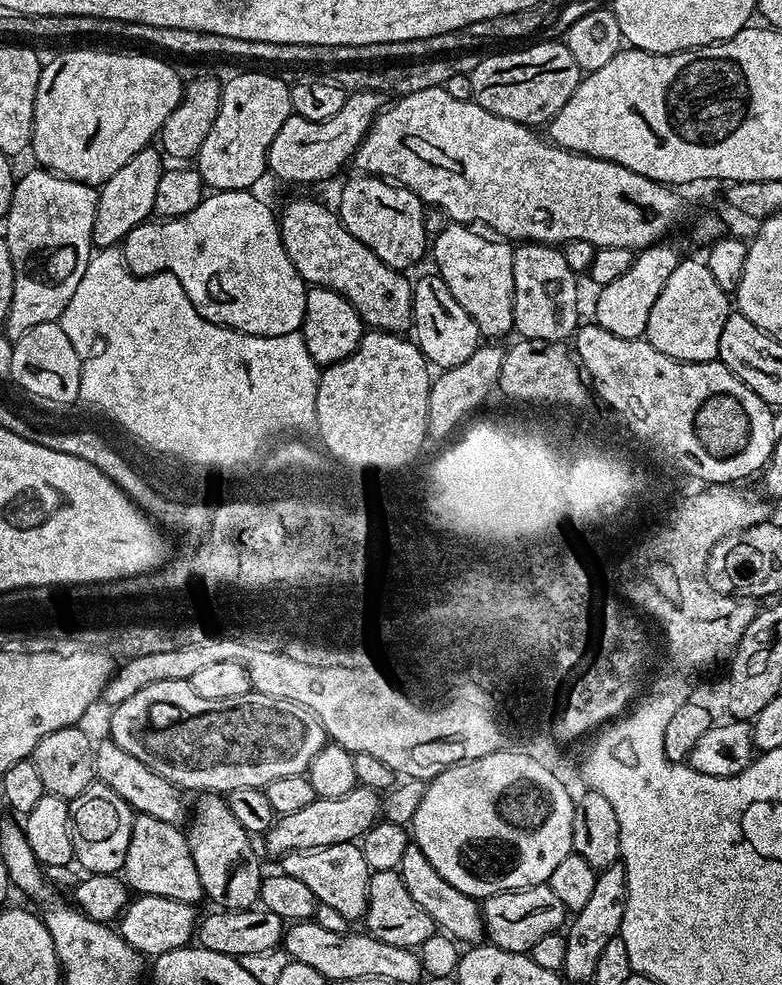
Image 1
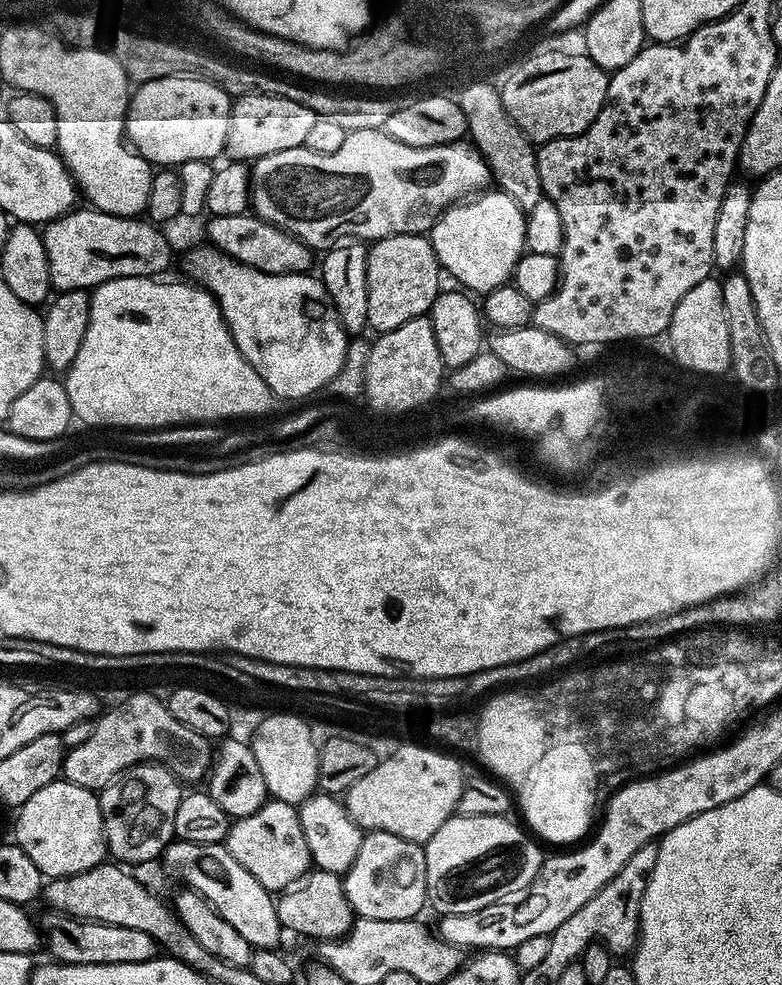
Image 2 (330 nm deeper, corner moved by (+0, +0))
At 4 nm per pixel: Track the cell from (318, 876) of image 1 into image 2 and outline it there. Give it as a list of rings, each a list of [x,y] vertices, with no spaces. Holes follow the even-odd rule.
[[[269,799],[258,811],[241,816],[229,827],[226,847],[266,890],[279,894],[292,887],[313,867],[312,855],[306,846],[306,834],[302,834],[302,822],[297,805]]]

